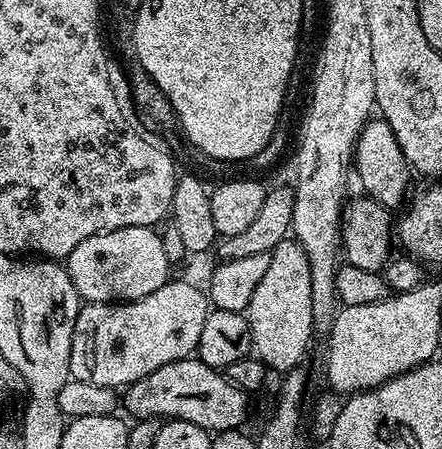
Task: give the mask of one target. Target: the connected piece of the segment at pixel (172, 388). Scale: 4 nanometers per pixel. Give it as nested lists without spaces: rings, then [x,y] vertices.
[[[198,356],[178,358],[176,362],[157,368],[157,372],[149,372],[141,380],[126,387],[121,398],[122,405],[132,414],[132,419],[154,418],[156,420],[189,420],[189,424],[197,424],[197,428],[205,428],[208,432],[221,430],[238,430],[247,418],[247,402],[249,396],[237,384],[228,380],[226,373],[214,370],[209,364],[202,362]]]

